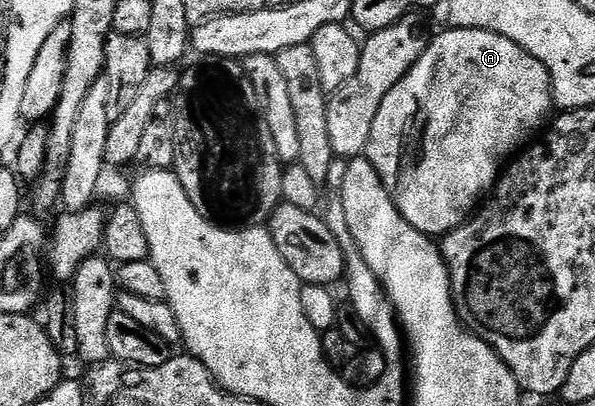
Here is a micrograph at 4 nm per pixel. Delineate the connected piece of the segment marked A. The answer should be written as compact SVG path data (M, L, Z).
M444 28L439 32L443 33L437 34L436 37L432 36L428 40L427 49L419 56L415 66L393 87L393 91L389 91L389 95L385 95L385 103L381 103L381 109L377 111L377 119L373 119L373 133L369 135L365 154L367 160L373 163L381 183L389 191L397 211L401 211L403 218L412 227L432 239L446 237L480 208L484 198L494 190L496 180L500 176L501 170L508 164L509 158L518 154L532 140L531 133L538 134L548 124L549 118L552 116L551 109L553 110L551 76L546 67L537 59L533 59L533 55L529 55L524 49L517 47L517 43L513 43L513 39L505 39L505 35L497 35L493 31L484 29Z

